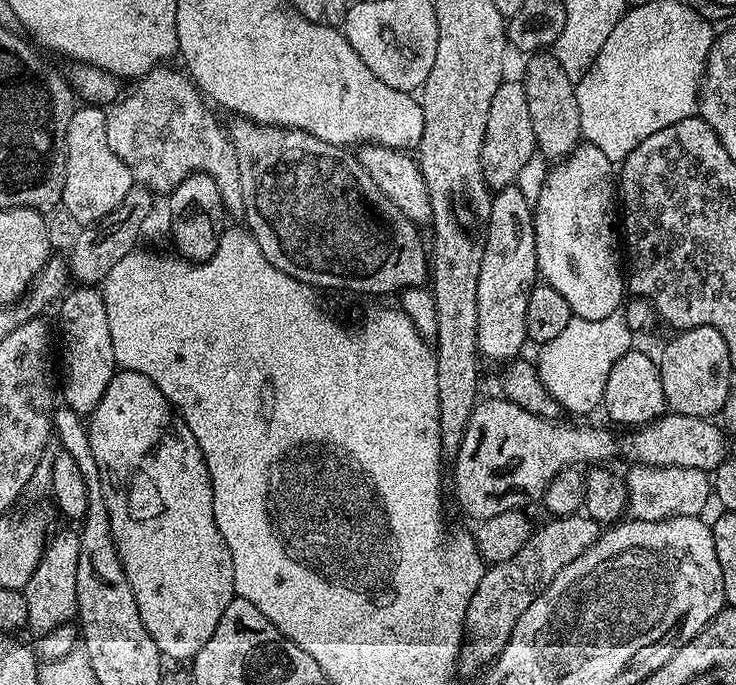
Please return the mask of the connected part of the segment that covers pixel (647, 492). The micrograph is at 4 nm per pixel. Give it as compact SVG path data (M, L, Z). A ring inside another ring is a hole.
M636 464L626 472L628 503L631 519L654 522L672 520L676 516L700 516L708 499L714 496L714 484L709 473L693 468L655 468Z

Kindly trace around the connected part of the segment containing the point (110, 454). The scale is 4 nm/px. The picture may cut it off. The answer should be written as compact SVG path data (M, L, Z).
M120 370L115 373L112 381L106 386L106 392L103 394L101 401L90 413L87 426L90 450L94 450L94 462L98 462L98 474L106 498L112 537L116 543L124 572L128 575L128 581L134 590L134 598L138 602L138 614L142 618L150 638L154 638L154 642L167 659L169 656L172 660L185 660L185 662L188 662L196 657L198 650L202 650L202 646L206 646L206 642L210 642L210 634L214 634L214 630L218 626L218 618L222 618L222 610L226 610L226 606L230 606L230 602L236 596L236 587L234 586L232 555L216 525L212 483L210 482L210 474L204 461L204 455L198 446L198 438L194 438L194 434L190 434L190 426L186 426L182 422L168 424L171 422L172 416L174 420L173 405L164 397L162 390L150 377L141 372Z

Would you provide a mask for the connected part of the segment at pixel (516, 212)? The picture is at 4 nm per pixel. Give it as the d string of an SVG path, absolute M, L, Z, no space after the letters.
M518 186L499 189L492 199L490 218L487 224L487 240L483 250L482 267L478 274L478 340L479 353L492 360L507 362L521 355L523 344L527 343L526 305L529 292L538 282L536 228L533 226L534 210L524 198Z

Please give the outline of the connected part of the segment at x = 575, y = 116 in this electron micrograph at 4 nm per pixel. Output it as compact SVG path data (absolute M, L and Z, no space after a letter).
M537 51L527 60L522 83L530 102L530 122L534 122L536 147L539 155L556 162L567 156L582 140L576 89L573 80L566 78L566 70L562 70L551 51Z

